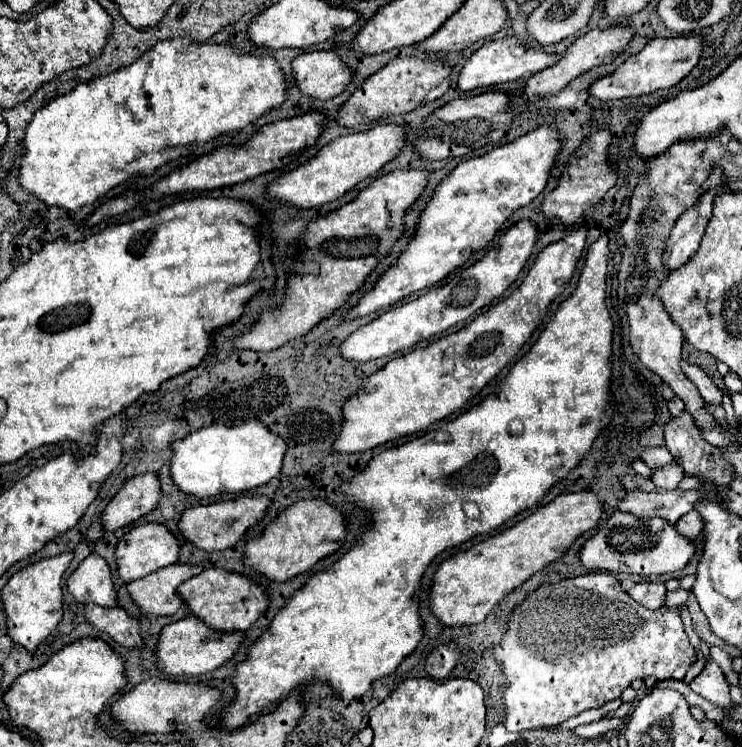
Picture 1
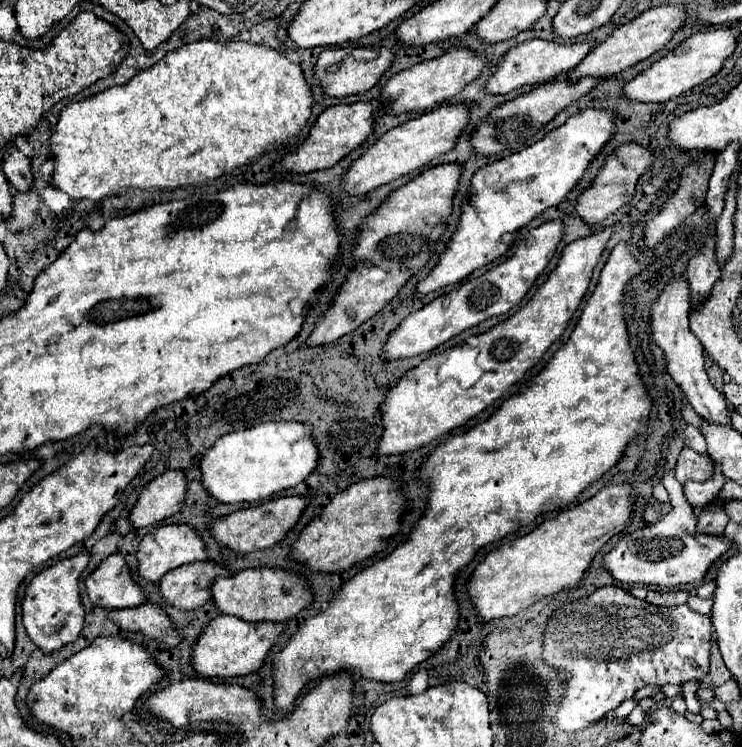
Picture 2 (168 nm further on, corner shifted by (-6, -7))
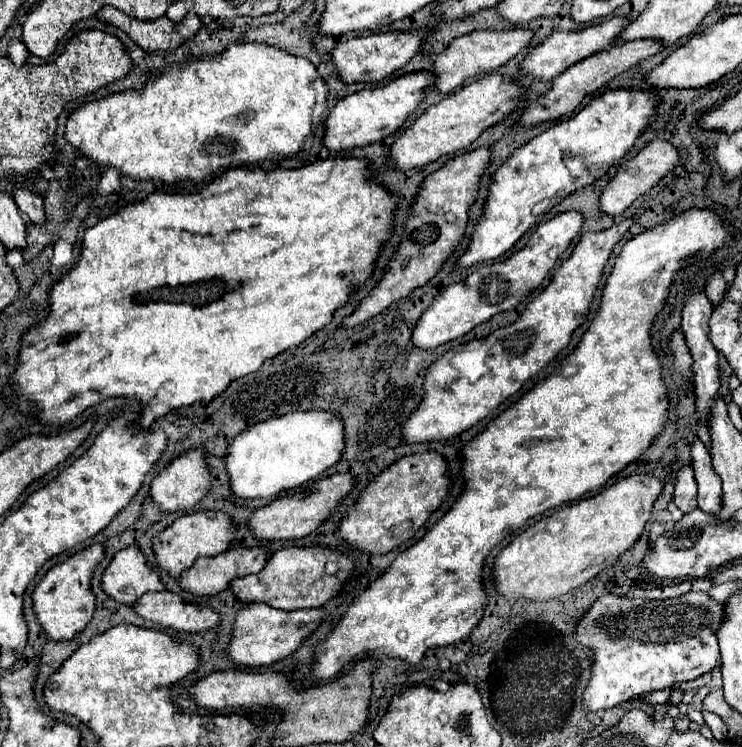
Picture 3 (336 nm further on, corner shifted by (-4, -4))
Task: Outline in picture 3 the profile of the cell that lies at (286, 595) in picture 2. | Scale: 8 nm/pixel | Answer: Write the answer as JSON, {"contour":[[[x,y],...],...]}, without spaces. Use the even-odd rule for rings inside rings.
{"contour":[[[308,546],[308,548],[282,548],[272,554],[264,570],[258,574],[240,576],[230,584],[230,590],[238,596],[240,602],[266,602],[278,610],[304,610],[320,608],[330,598],[334,598],[342,586],[352,578],[356,564],[352,558],[334,548]]]}

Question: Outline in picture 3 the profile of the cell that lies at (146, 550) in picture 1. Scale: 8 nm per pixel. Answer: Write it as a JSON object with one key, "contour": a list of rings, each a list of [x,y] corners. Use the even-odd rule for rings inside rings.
{"contour":[[[200,510],[194,514],[182,516],[154,538],[156,562],[170,576],[180,578],[180,574],[188,570],[200,556],[214,556],[214,554],[222,554],[230,550],[234,542],[234,534],[236,534],[236,522],[224,512],[218,512],[218,518],[210,518],[208,512],[216,512],[216,510]]]}

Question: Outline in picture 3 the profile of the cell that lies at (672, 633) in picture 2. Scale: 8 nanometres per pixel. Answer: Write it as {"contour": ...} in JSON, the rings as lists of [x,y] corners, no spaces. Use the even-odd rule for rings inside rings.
{"contour":[[[688,592],[670,600],[624,600],[612,594],[598,598],[578,622],[578,632],[574,636],[582,646],[592,648],[594,652],[594,668],[590,684],[584,692],[584,708],[588,712],[612,708],[646,692],[664,690],[678,682],[694,680],[720,666],[716,634],[724,620],[724,606],[726,604],[712,600],[706,592]]]}

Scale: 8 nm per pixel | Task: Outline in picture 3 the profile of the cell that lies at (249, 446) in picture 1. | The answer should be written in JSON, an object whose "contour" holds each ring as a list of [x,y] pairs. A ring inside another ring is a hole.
{"contour":[[[328,410],[292,412],[254,424],[230,442],[224,458],[232,492],[240,498],[274,498],[284,490],[300,488],[340,462],[344,446],[344,422]]]}

